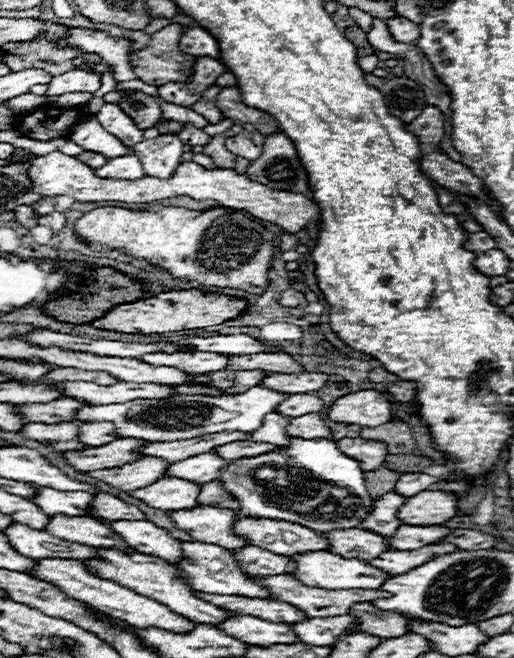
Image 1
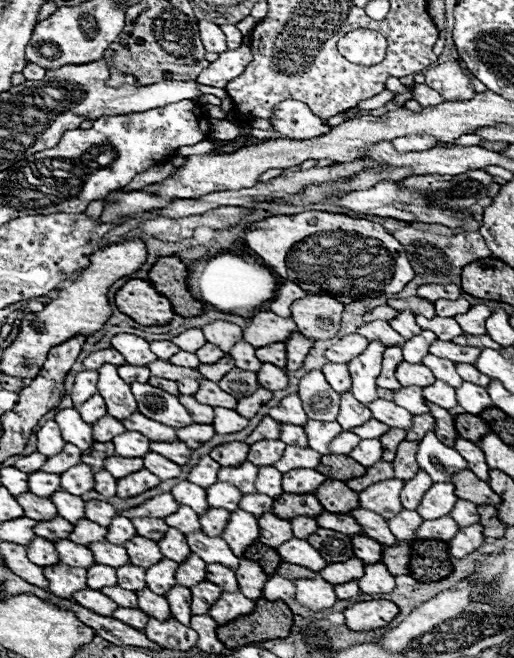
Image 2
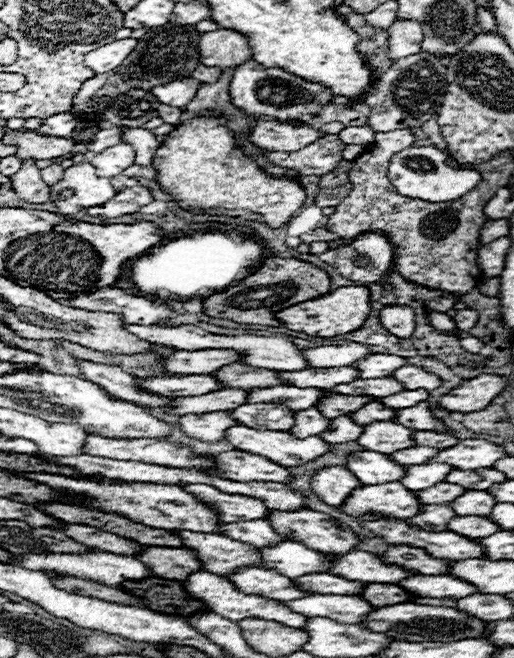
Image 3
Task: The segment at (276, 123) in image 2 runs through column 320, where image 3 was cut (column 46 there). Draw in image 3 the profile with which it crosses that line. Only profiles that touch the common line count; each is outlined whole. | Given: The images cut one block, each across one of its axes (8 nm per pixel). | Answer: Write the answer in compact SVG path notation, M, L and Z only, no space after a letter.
M56 114L52 118L46 118L44 124L36 132L44 134L44 136L70 138L72 132L76 130L76 126L78 126L78 120L72 118L72 114Z

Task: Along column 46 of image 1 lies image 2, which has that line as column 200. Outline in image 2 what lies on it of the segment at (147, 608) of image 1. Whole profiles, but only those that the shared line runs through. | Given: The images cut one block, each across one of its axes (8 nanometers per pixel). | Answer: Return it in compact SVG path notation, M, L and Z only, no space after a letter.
M190 554L190 558L182 562L176 570L176 584L192 588L198 582L202 582L204 576L206 576L206 564L196 554Z

